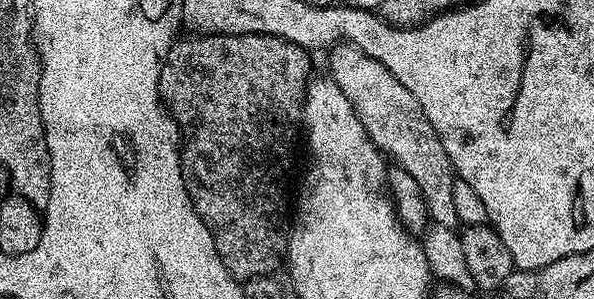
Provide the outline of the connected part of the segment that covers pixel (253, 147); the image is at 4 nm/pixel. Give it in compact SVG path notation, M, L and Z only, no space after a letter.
M194 33L193 38L184 38L184 36L178 37L174 41L173 46L167 52L167 56L161 61L161 75L159 76L159 92L161 93L162 103L168 111L172 114L179 131L181 133L181 171L183 172L183 180L187 184L187 192L191 196L193 201L193 206L199 212L199 216L207 224L207 228L211 232L211 236L215 240L215 248L219 252L219 256L223 260L223 264L229 271L233 273L233 277L238 280L248 280L251 278L260 278L262 276L272 275L277 272L277 269L282 269L283 259L287 254L287 214L285 218L285 173L289 170L289 161L293 158L293 141L296 140L297 134L299 138L299 127L303 122L303 107L305 104L305 88L309 85L311 81L311 73L309 74L309 58L311 58L310 51L304 50L302 46L296 46L291 44L287 40L282 38L276 38L270 34L198 34Z

